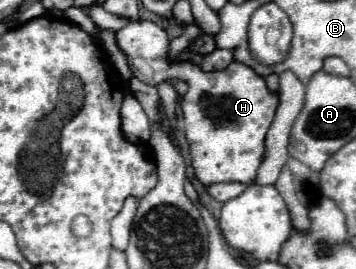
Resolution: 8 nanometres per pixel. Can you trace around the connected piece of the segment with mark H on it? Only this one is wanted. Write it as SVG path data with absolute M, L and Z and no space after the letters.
M134 20L126 28L118 30L116 36L118 36L120 48L128 54L128 62L138 80L142 80L144 84L150 84L150 86L158 86L158 84L170 82L170 80L182 80L188 84L188 92L182 98L184 132L186 132L186 140L190 146L194 176L202 182L202 186L210 188L212 184L218 184L218 182L252 184L256 180L256 172L264 160L266 132L268 132L268 128L274 120L274 112L278 108L278 94L266 86L264 78L258 76L250 66L236 62L236 60L230 62L226 68L212 70L212 72L202 70L202 66L194 60L170 60L170 54L168 54L170 38L168 38L166 30L152 20Z

